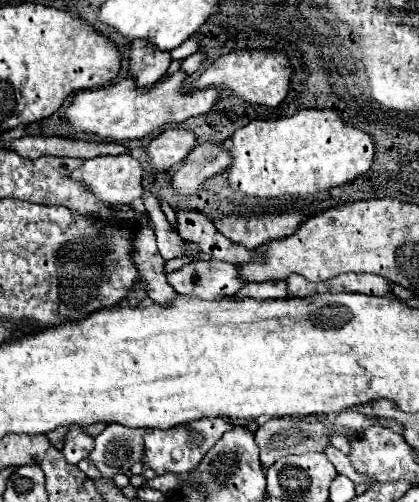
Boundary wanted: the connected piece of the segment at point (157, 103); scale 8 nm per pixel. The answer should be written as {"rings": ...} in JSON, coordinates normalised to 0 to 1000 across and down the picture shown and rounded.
{"rings":[[[420,141],[415,149],[396,149],[358,173],[329,173],[320,157],[291,157],[272,169],[248,169],[234,177],[205,177],[181,185],[177,201],[158,217],[162,241],[205,265],[239,269],[248,281],[310,281],[358,269],[368,257],[434,245],[463,229],[496,225],[506,209],[520,201],[525,181],[511,173],[496,177],[453,177],[439,181],[439,161],[449,157],[444,141]]]}

